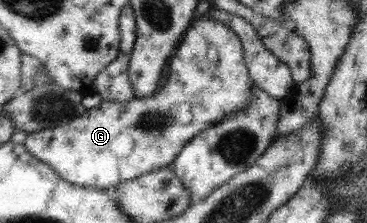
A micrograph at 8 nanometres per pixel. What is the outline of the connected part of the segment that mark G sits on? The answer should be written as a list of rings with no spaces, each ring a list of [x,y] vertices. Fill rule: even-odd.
[[[212,18],[193,19],[169,62],[169,77],[163,87],[152,96],[133,98],[130,101],[102,101],[98,107],[87,110],[82,116],[54,128],[28,133],[23,145],[37,159],[45,162],[62,180],[70,184],[97,188],[110,192],[120,181],[132,180],[171,166],[184,145],[210,125],[245,110],[251,102],[254,85],[244,64],[244,49],[232,29]]]

